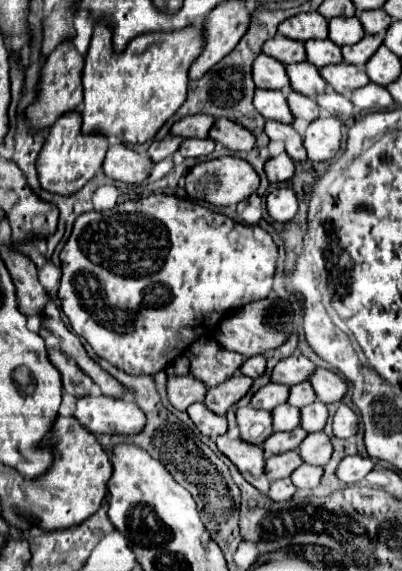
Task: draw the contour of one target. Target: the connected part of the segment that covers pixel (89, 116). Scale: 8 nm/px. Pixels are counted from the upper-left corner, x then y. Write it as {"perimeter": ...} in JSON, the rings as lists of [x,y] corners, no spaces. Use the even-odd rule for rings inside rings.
{"perimeter":[[[104,22],[96,24],[82,72],[82,132],[116,136],[128,144],[144,144],[152,140],[162,124],[184,104],[188,68],[204,48],[202,30],[192,26],[176,32],[140,34],[122,54],[112,50],[110,34],[112,30]]]}

